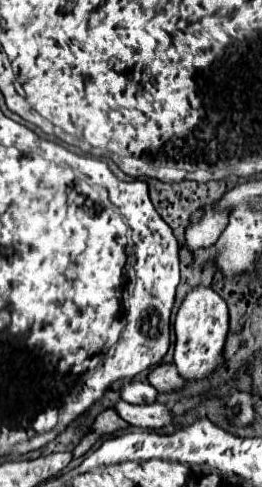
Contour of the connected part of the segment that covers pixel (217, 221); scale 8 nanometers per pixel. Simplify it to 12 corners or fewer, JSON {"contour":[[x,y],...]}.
{"contour":[[207,211],[185,231],[189,251],[213,245],[227,223],[227,211]]}

